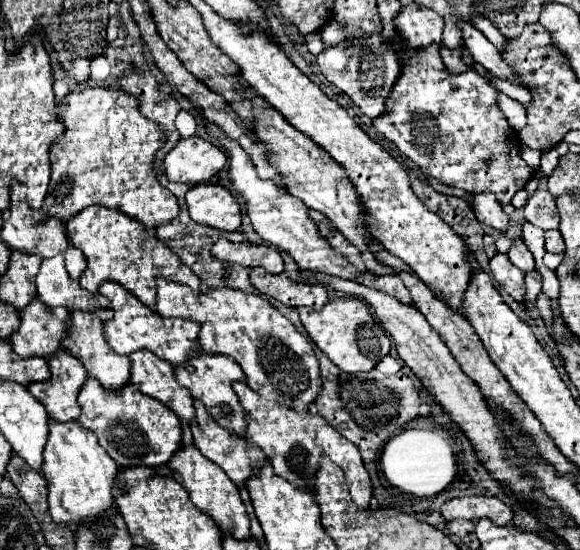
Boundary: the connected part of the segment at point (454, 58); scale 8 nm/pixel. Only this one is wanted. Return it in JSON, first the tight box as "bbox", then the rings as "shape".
{"bbox":[442,47,468,73],"shape":[[[442,47],[442,59],[444,59],[444,65],[446,65],[452,73],[462,73],[462,71],[468,69],[468,67],[460,61],[460,49],[450,51],[450,49]]]}

